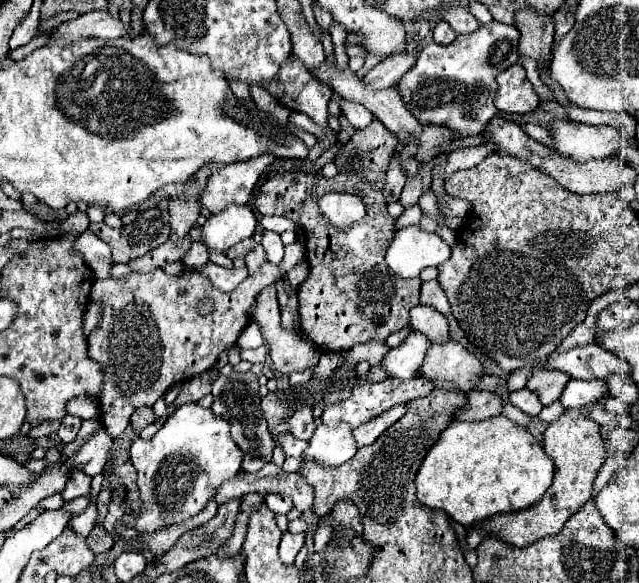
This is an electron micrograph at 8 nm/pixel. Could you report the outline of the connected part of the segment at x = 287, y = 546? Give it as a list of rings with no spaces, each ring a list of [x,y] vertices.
[[[291,532],[283,534],[281,546],[279,546],[279,556],[281,556],[281,560],[283,560],[285,564],[293,564],[297,552],[299,552],[301,546],[303,546],[303,540],[305,540],[305,534],[303,534],[303,532],[301,532],[301,534],[291,534]]]

